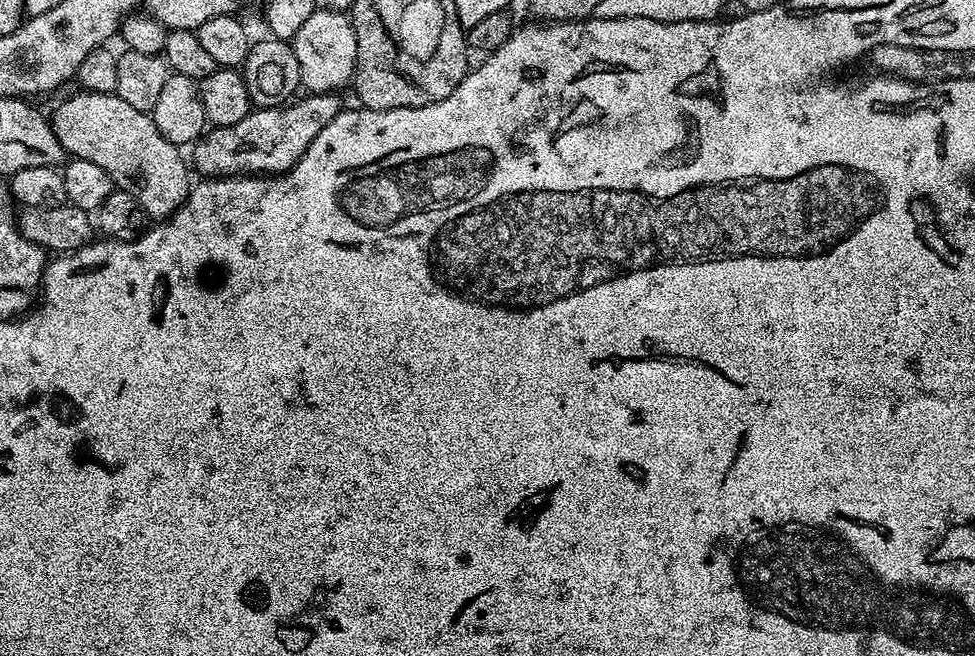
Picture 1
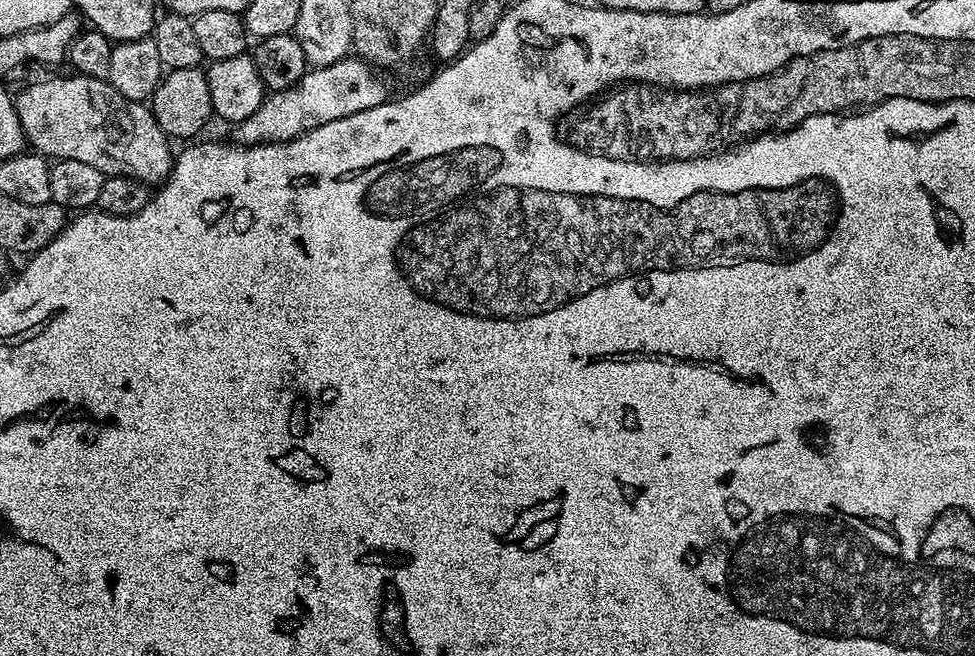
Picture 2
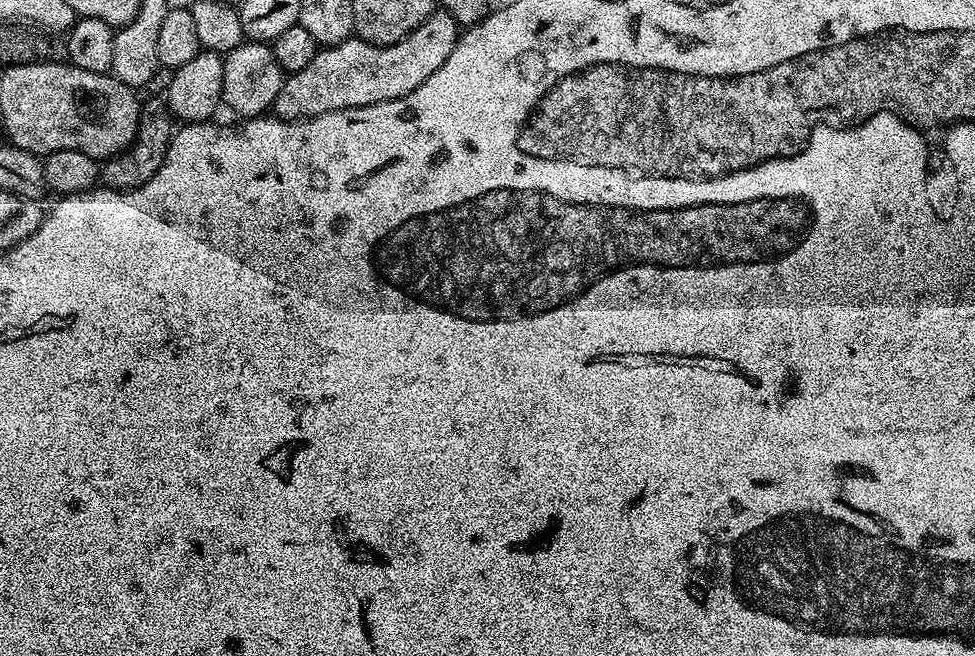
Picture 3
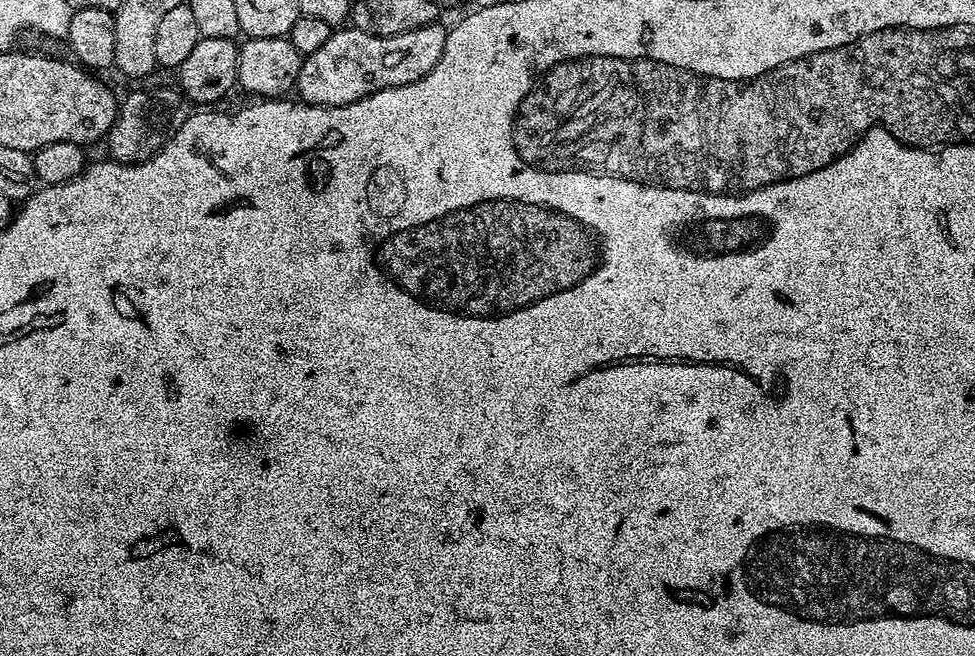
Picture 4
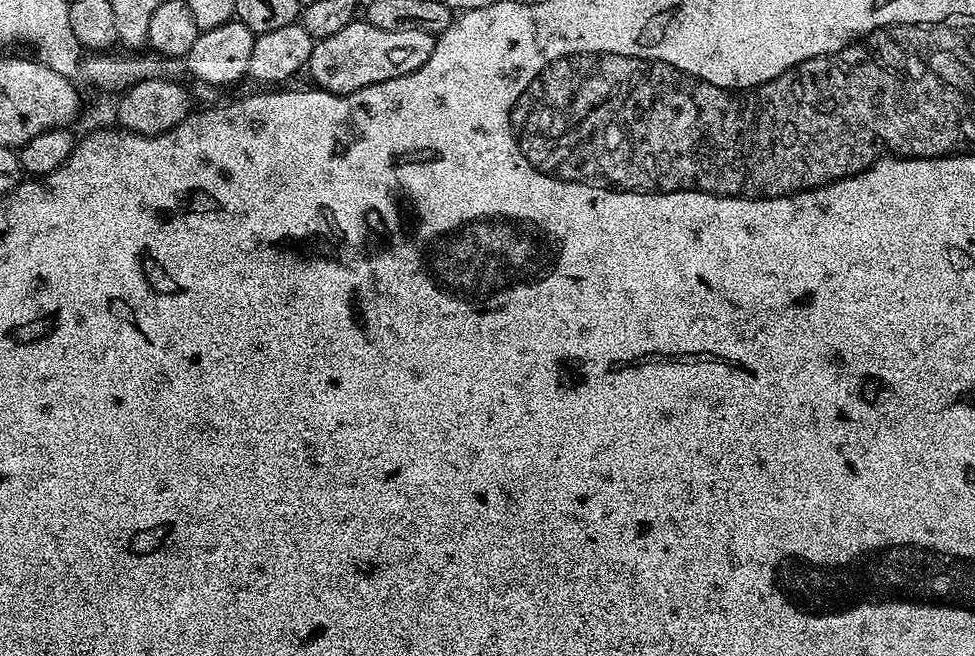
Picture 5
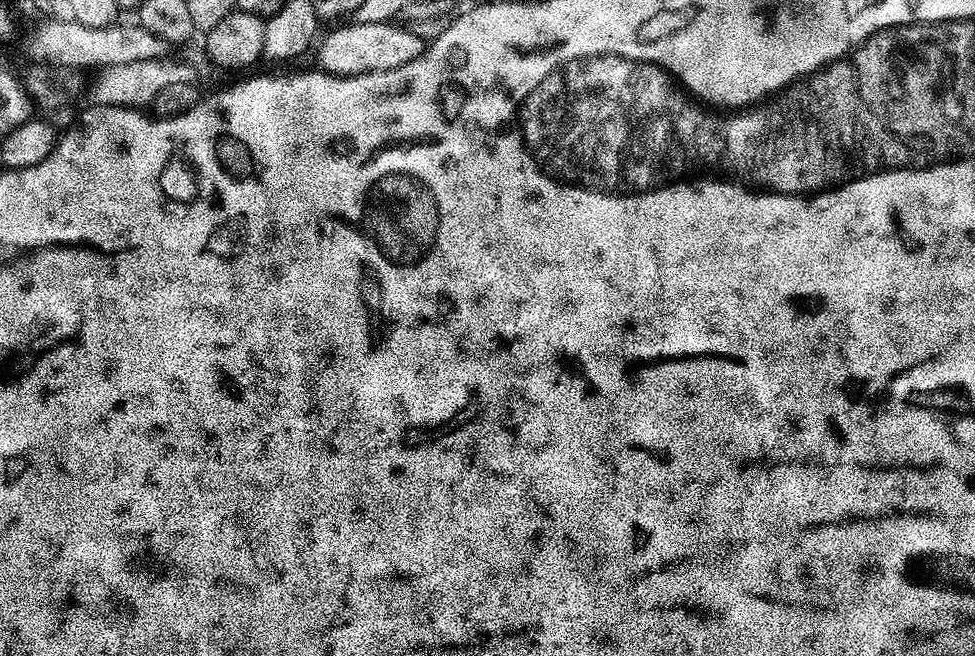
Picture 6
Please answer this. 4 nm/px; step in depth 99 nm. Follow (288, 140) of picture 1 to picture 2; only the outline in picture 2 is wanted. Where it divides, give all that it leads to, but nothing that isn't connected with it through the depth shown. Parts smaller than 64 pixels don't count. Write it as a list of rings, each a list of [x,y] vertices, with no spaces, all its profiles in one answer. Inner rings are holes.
[[[345,58],[330,66],[309,67],[294,86],[286,90],[268,92],[262,106],[235,125],[235,143],[241,146],[250,144],[279,144],[281,140],[293,140],[326,122],[358,114],[367,108],[388,103],[388,84],[373,65],[363,58]]]

